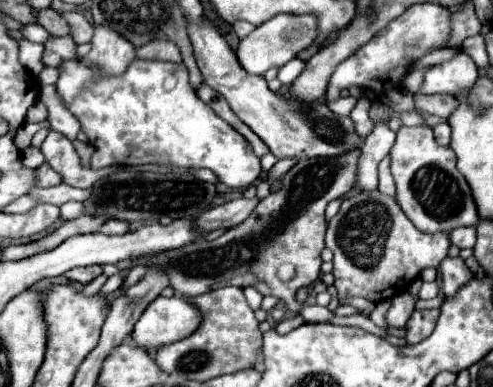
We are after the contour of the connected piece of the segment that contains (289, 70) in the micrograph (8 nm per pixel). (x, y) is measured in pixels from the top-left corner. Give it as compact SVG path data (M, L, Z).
M292 59L292 61L286 63L284 67L280 67L280 71L278 71L280 83L282 83L282 85L290 85L290 83L296 79L296 75L302 71L302 67L304 67L304 65L296 65L296 59Z

